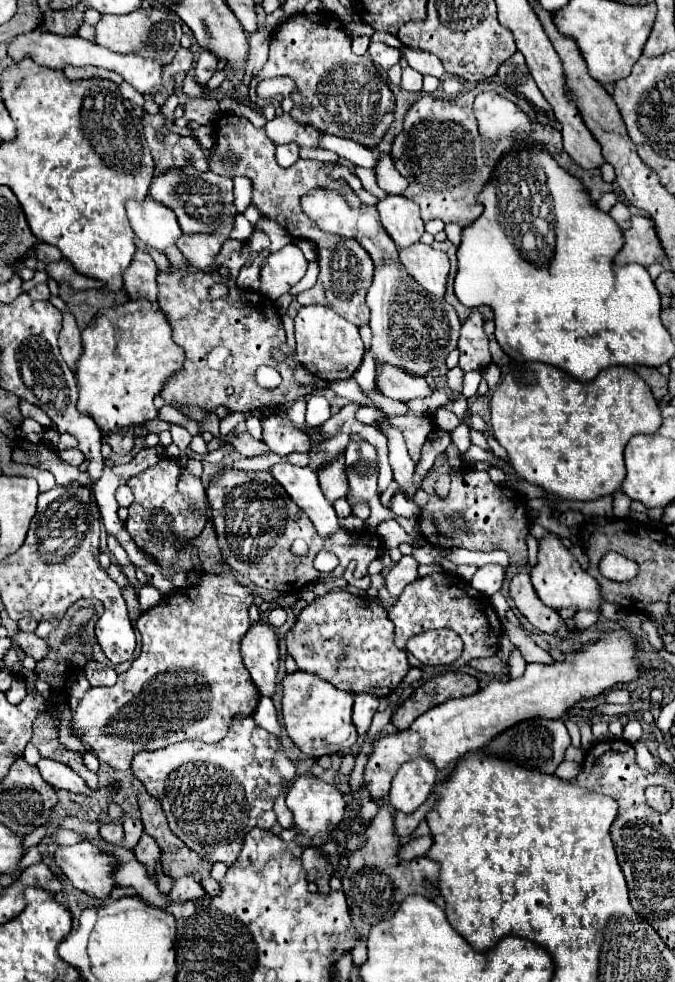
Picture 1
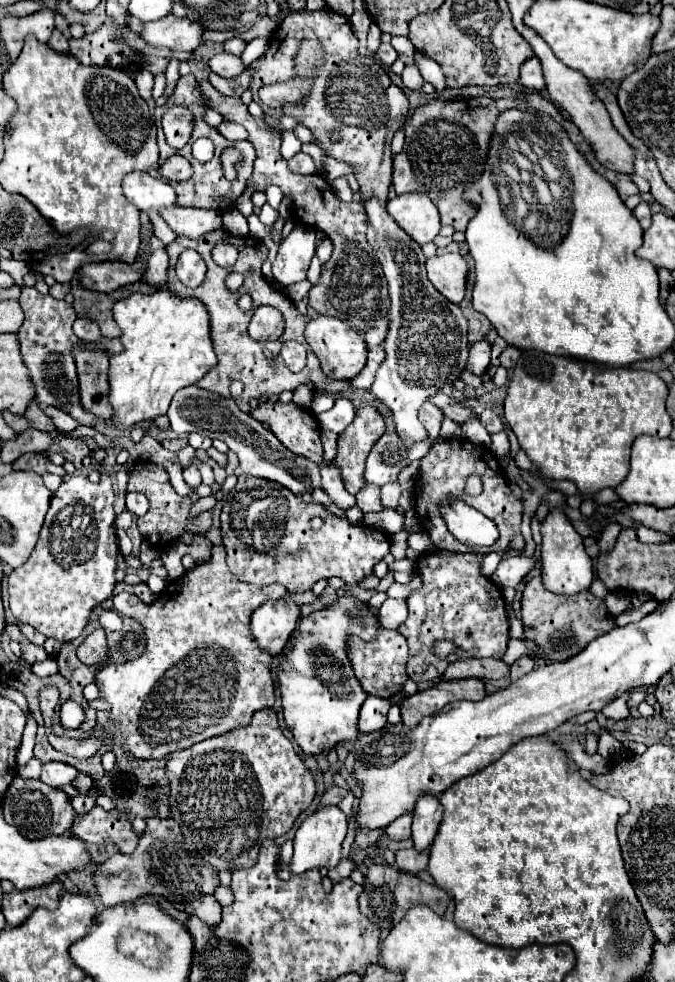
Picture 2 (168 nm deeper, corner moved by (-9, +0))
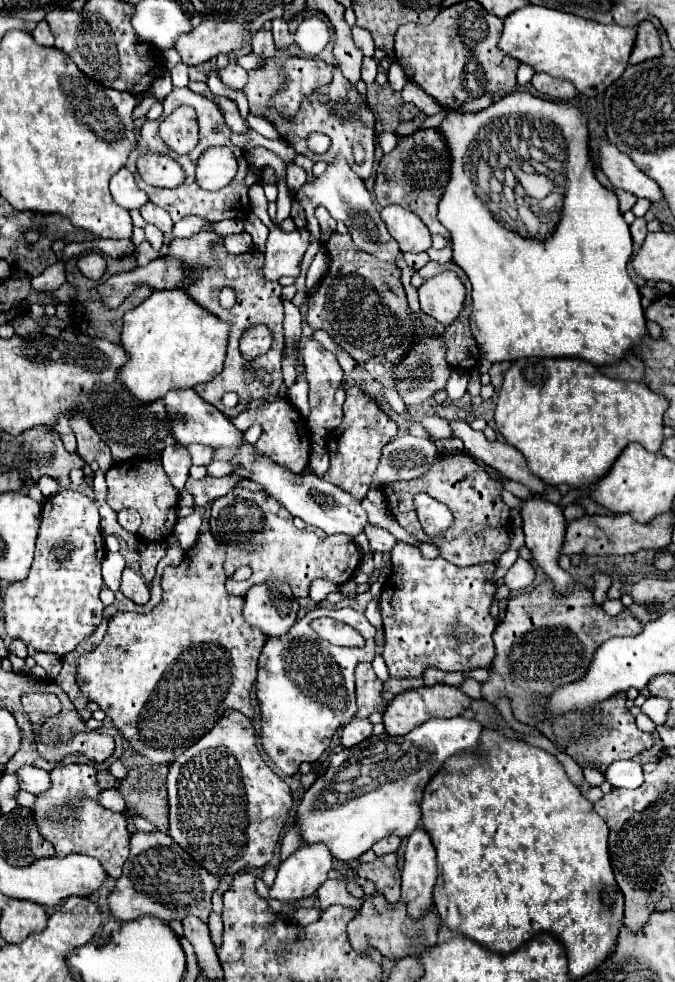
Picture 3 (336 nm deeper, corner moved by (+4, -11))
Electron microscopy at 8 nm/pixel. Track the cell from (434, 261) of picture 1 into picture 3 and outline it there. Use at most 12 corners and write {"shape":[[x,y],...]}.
{"shape":[[442,271],[418,287],[420,307],[442,325],[462,309],[466,287]]}

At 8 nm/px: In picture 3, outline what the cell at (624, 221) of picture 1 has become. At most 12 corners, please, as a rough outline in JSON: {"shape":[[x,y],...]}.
{"shape":[[634,219],[630,233],[634,249],[638,249],[646,237],[646,221]]}

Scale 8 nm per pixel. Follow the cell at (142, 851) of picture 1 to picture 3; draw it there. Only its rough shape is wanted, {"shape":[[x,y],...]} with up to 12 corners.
{"shape":[[166,833],[130,837],[110,915],[206,923],[218,877]]}

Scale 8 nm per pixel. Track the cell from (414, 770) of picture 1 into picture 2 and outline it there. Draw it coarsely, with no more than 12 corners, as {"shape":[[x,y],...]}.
{"shape":[[425,796],[413,812],[417,852],[433,844],[443,808],[439,798]]}

